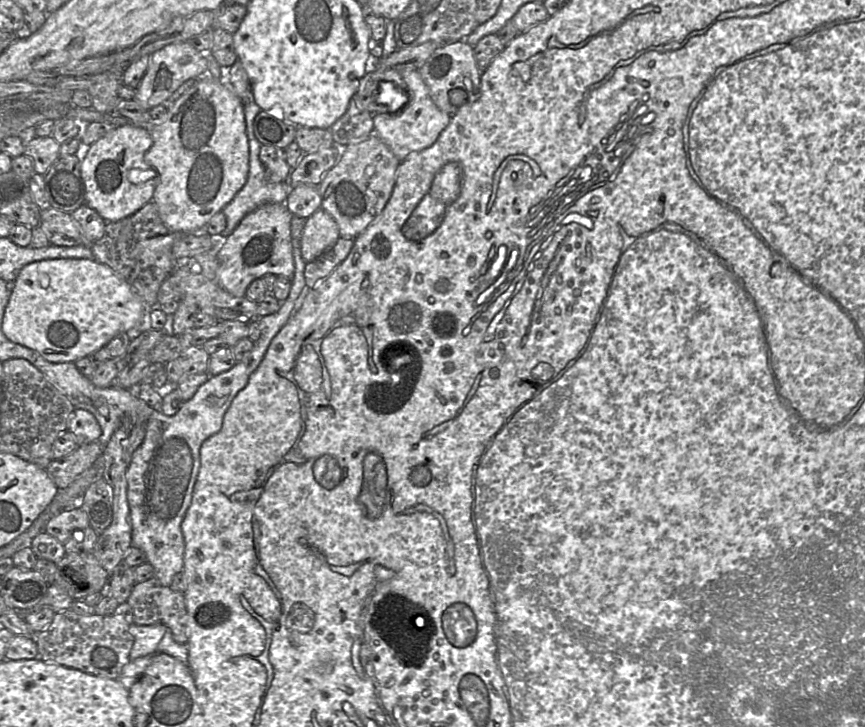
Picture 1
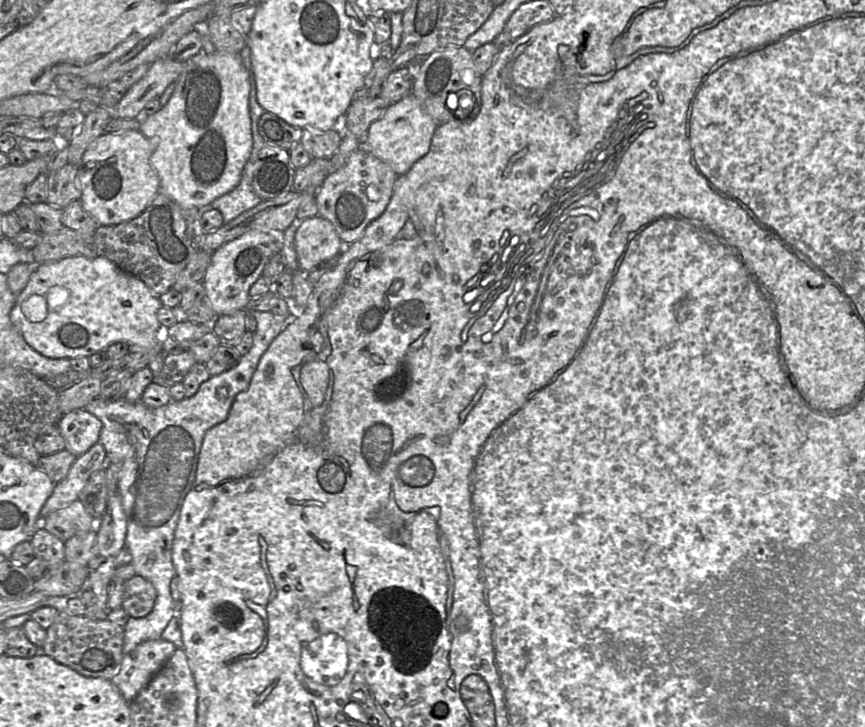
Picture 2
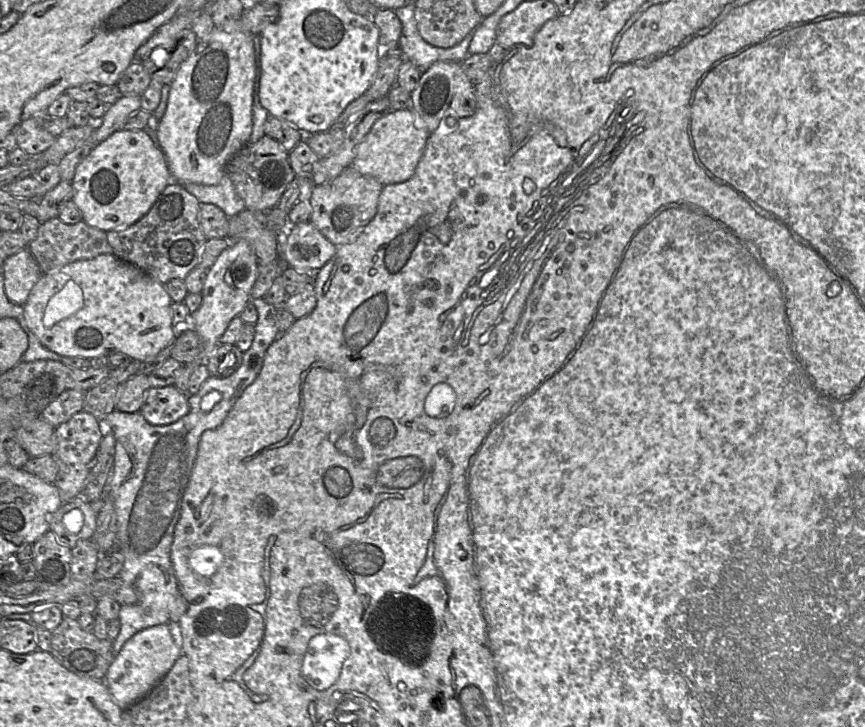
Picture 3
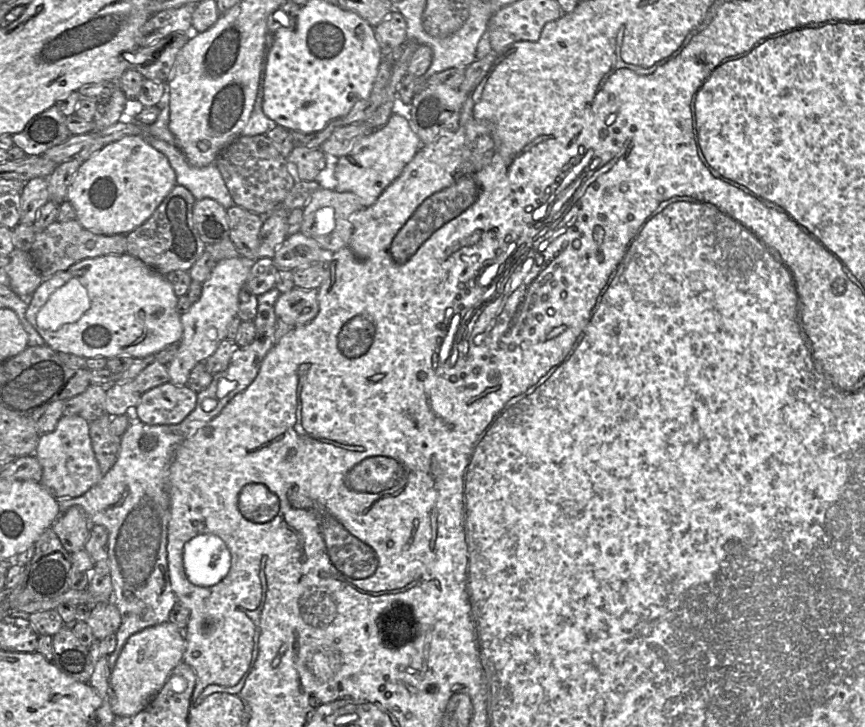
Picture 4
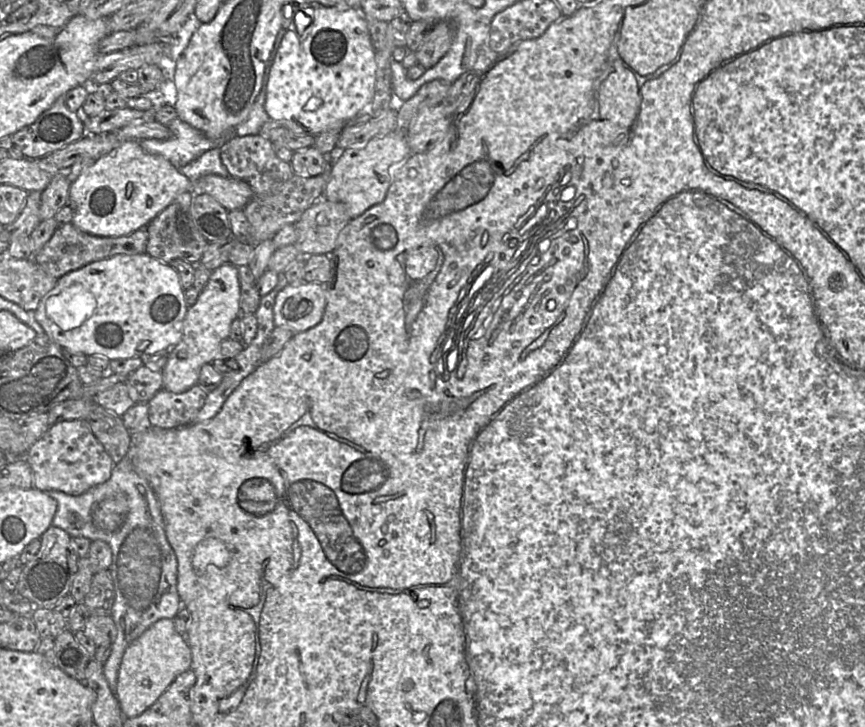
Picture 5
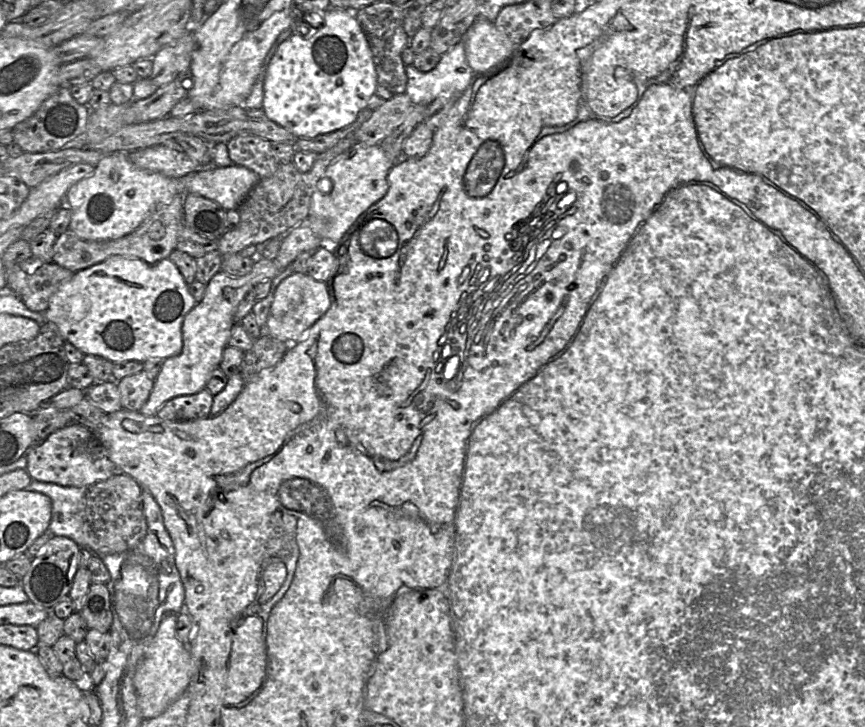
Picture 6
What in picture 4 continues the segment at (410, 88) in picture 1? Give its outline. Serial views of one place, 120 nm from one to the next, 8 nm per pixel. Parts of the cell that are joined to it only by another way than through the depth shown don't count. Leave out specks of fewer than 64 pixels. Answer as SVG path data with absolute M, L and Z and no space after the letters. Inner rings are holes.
M392 114L388 122L355 142L335 168L336 190L353 192L363 207L375 203L383 191L402 173L421 147L406 114Z

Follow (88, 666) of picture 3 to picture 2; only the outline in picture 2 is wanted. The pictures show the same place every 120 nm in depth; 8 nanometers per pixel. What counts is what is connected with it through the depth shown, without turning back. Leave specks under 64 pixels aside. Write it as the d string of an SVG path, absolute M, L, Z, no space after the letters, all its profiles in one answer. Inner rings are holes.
M61 609L54 623L46 629L40 651L83 676L111 680L119 672L124 657L124 628L108 619L70 615Z

